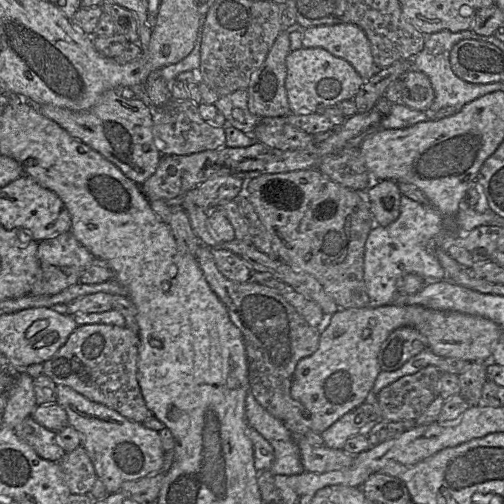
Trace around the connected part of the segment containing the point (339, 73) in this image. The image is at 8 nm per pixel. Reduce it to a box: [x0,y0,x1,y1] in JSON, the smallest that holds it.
[285,47,365,113]

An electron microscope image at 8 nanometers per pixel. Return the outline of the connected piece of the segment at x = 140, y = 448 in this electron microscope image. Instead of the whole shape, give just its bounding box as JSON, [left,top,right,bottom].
[56,385,164,494]

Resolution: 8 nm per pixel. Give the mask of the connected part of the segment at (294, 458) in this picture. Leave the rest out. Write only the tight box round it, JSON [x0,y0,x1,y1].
[245,393,304,475]

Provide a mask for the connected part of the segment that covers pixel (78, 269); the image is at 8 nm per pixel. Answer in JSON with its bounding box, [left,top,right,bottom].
[27,232,95,295]

